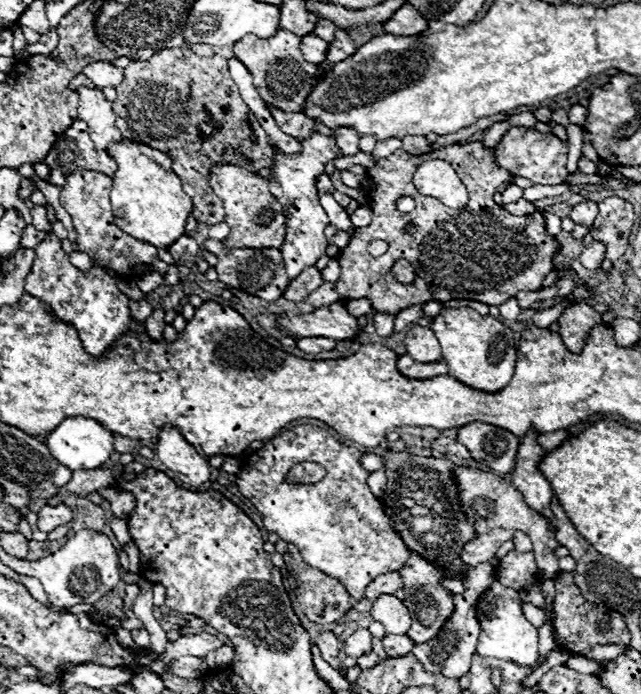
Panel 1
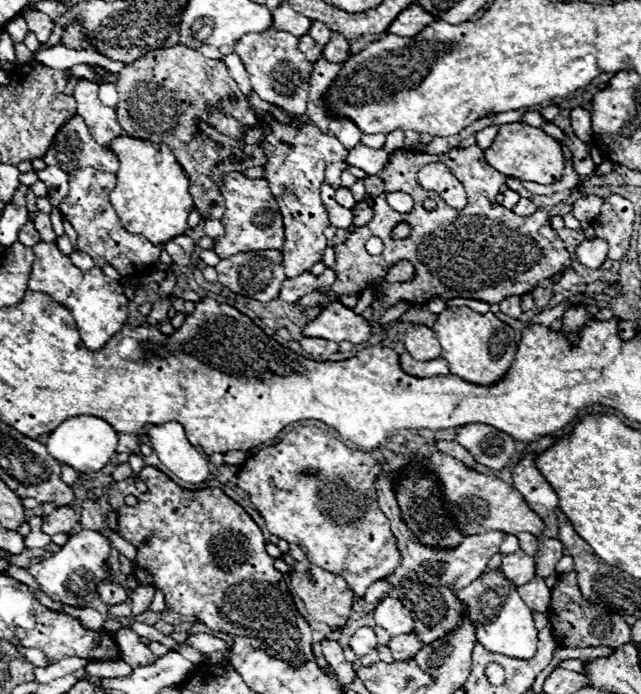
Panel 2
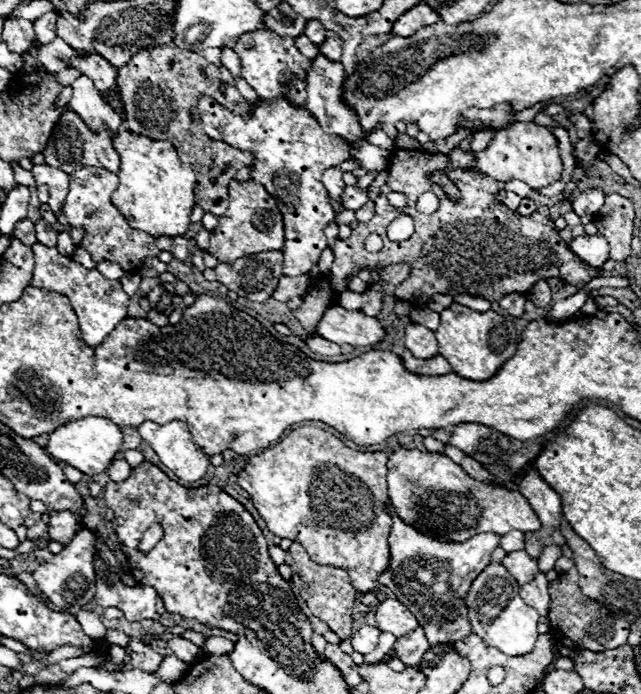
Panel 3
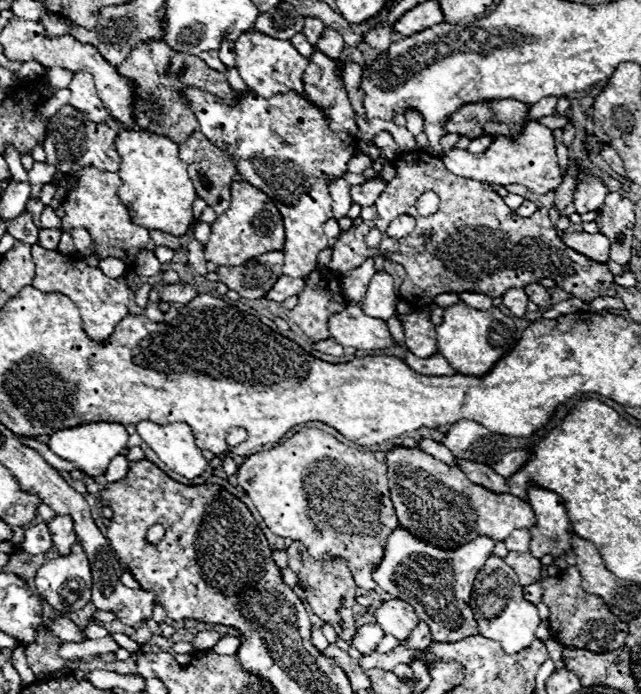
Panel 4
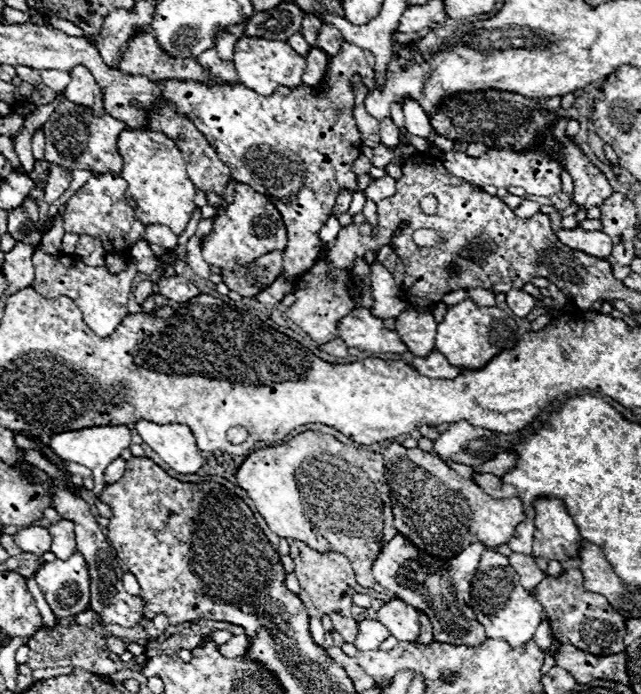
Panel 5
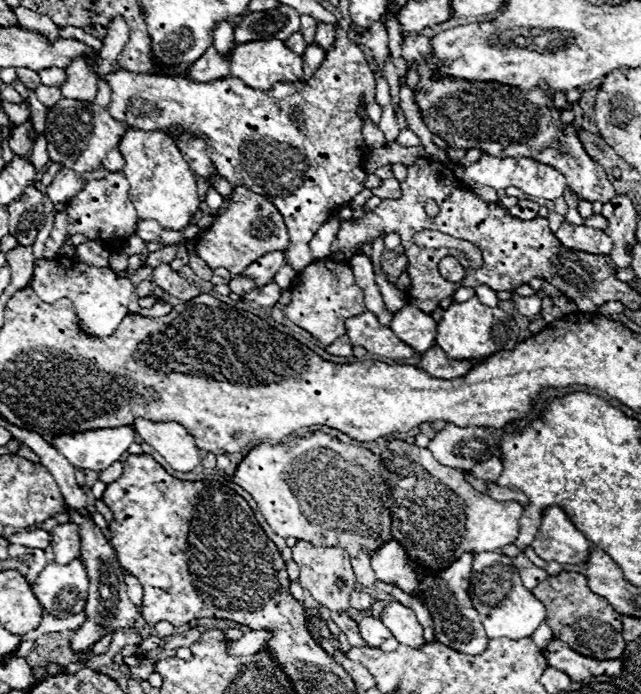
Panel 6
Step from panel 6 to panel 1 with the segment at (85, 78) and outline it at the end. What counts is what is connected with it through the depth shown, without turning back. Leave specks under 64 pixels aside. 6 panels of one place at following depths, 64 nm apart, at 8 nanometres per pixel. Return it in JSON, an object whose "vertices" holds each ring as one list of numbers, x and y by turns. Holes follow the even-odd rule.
{"vertices":[[82,86,78,88,78,104,78,118,88,124,96,150,104,150,110,142,122,142,120,130,114,124,112,102,108,102,102,92]]}

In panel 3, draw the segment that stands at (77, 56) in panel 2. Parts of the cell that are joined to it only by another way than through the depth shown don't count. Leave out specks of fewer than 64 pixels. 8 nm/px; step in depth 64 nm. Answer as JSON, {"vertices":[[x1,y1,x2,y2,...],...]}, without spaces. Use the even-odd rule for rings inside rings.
{"vertices":[[56,38,54,42,42,46,36,52,36,60,38,66,46,72,58,72,70,66,70,58,74,58,78,52,74,48,70,48,62,38]]}

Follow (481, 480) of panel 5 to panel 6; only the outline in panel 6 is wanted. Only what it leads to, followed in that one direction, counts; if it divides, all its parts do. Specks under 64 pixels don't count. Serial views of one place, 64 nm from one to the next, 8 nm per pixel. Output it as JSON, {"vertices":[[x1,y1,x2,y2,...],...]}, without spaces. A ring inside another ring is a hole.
{"vertices":[[494,480,486,482,486,488,488,488,490,498,494,498,494,500,498,500,498,502,510,502,510,500,516,500,516,502,520,502,522,506,526,506,526,504,528,504,528,498,526,498,520,490,516,490,516,488,496,486,496,482,494,482]]}

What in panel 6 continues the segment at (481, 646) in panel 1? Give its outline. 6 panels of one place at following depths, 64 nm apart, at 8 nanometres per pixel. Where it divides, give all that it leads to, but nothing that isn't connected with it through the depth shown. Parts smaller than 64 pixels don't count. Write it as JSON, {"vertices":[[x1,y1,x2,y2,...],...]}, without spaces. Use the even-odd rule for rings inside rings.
{"vertices":[[498,552,476,554,474,572,470,576,470,598,488,638,530,638,546,618,542,602,522,586,520,574,512,566,512,558]]}

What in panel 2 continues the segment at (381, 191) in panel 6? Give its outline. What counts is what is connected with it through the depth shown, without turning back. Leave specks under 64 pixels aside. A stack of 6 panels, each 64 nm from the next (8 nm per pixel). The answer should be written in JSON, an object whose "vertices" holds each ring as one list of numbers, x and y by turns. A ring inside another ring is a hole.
{"vertices":[[340,188,340,190,336,190,336,202,340,204,340,206,346,206,346,208,354,208,354,204,356,204,356,200,354,200,354,196,352,196,352,192,350,192,350,188]]}

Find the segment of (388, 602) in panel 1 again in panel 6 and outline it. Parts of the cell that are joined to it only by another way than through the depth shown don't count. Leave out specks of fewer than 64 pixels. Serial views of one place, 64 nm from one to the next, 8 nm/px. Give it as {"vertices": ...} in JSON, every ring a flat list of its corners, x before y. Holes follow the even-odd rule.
{"vertices":[[394,600,382,610,380,620,388,626,388,630,400,644,414,646,414,648,424,644,422,626,420,626,414,610,410,610,408,606,402,606,400,602]]}

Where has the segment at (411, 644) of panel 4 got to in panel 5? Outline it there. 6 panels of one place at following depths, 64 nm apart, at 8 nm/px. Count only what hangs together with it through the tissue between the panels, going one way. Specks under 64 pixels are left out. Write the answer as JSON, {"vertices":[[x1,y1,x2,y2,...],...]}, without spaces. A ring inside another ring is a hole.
{"vertices":[[420,614,420,634,416,638,416,644,430,644,432,640,434,640,432,638,432,624,424,614]]}

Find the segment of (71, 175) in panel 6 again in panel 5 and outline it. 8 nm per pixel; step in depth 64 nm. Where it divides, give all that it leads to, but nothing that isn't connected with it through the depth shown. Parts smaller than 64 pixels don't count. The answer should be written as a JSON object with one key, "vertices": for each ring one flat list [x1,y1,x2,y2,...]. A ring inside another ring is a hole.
{"vertices":[[52,166,50,174,46,178,46,186,44,186,44,202,54,204,62,196,62,192,68,188,70,180,72,180,70,172,66,172,58,166]]}

